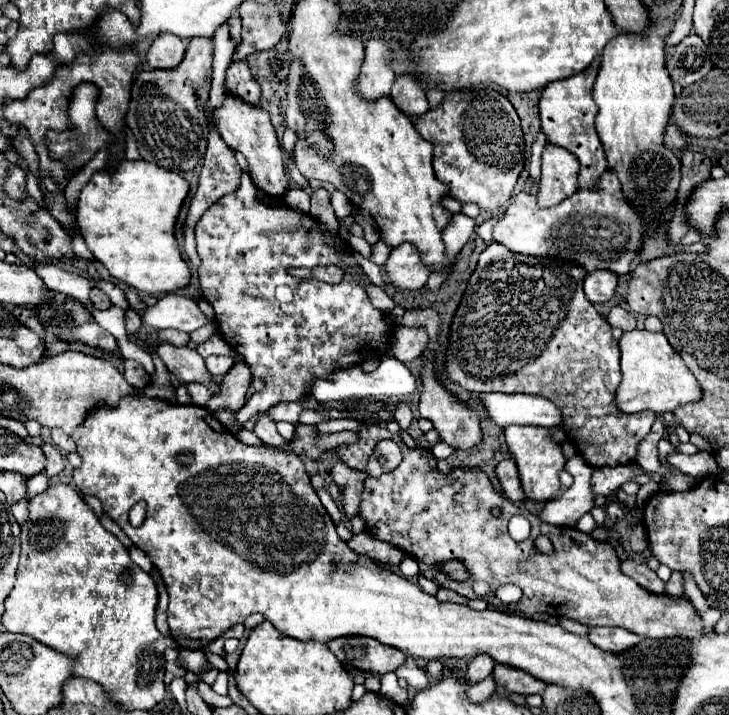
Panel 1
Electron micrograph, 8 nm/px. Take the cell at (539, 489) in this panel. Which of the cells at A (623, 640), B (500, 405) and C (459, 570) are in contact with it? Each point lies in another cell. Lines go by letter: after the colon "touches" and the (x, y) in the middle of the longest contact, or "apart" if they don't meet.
A: apart
B: touches (526, 424)
C: apart

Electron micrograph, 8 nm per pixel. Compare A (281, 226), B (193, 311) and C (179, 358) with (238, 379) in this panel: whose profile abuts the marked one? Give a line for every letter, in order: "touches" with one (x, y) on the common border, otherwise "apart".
A: touches (249, 369)
B: apart
C: touches (219, 388)

